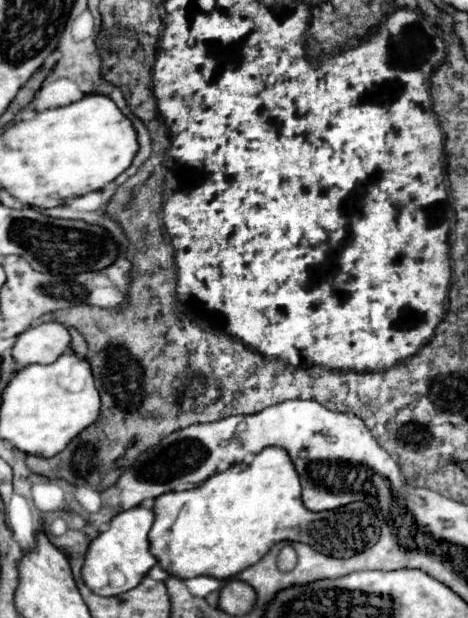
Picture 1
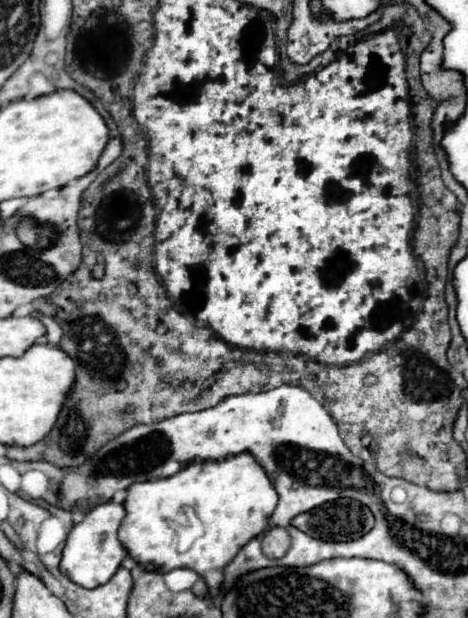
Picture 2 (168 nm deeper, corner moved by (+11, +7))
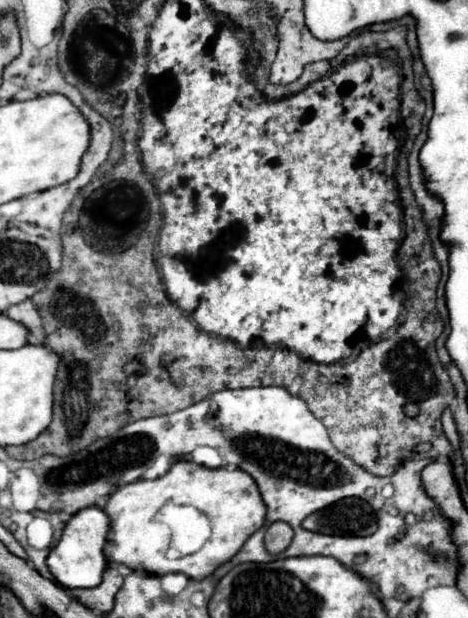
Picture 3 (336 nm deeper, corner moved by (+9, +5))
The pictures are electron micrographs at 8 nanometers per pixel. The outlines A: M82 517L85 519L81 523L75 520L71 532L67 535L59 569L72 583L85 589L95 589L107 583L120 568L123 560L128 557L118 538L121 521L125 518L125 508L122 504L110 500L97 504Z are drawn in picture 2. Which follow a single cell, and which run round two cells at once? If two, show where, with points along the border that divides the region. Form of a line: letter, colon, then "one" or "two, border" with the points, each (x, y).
A: one

